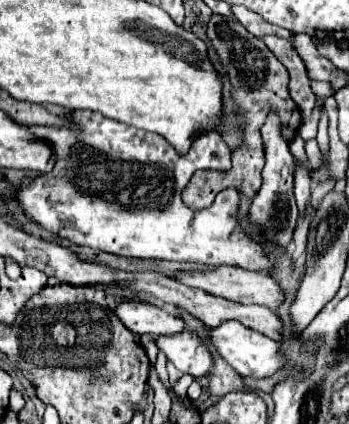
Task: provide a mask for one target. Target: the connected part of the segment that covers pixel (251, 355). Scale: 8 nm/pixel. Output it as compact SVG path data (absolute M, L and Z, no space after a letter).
M223 321L219 327L207 329L207 335L211 343L215 345L217 353L239 373L239 375L249 375L249 377L269 377L273 375L283 363L281 363L281 353L279 353L279 343L265 337L263 333L257 333L253 329L247 329L239 321Z

